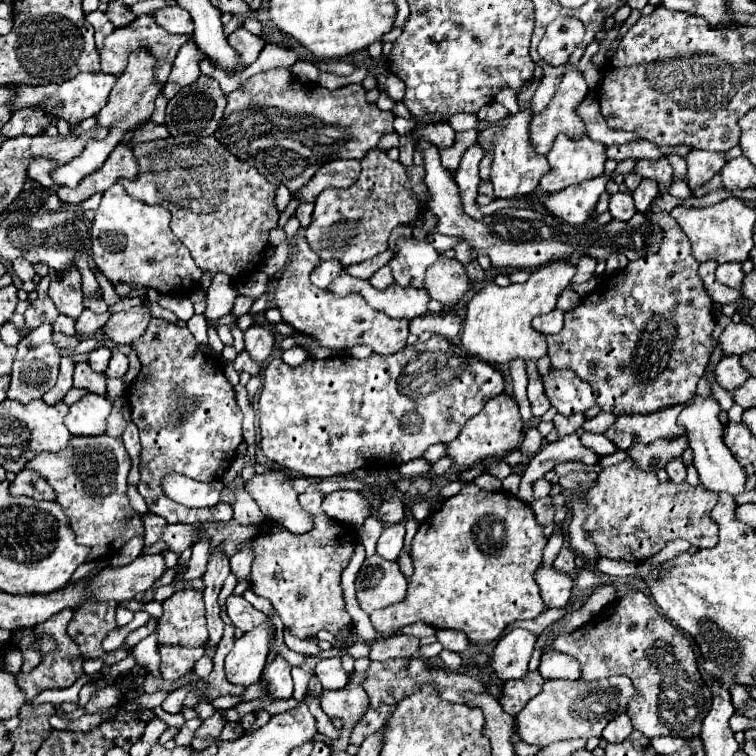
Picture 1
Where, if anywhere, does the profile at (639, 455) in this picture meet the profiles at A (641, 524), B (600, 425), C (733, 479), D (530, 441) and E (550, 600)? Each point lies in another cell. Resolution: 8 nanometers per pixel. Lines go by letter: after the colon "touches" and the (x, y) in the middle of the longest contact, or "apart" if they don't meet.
A: touches (640, 466)
B: apart
C: touches (687, 439)
D: apart
E: apart

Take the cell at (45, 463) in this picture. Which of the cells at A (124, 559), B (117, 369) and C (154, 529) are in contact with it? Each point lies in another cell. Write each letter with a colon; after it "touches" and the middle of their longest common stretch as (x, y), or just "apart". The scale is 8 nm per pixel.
A: touches (131, 538)
B: apart
C: touches (143, 525)

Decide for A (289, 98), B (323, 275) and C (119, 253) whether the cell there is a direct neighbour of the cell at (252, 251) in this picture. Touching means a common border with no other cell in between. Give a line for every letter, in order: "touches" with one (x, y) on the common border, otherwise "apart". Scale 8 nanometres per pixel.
A: touches (245, 161)
B: apart
C: touches (173, 232)

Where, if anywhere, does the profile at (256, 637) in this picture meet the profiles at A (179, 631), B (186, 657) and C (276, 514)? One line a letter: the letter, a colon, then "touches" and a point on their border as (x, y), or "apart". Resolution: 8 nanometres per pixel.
A: apart
B: apart
C: apart

